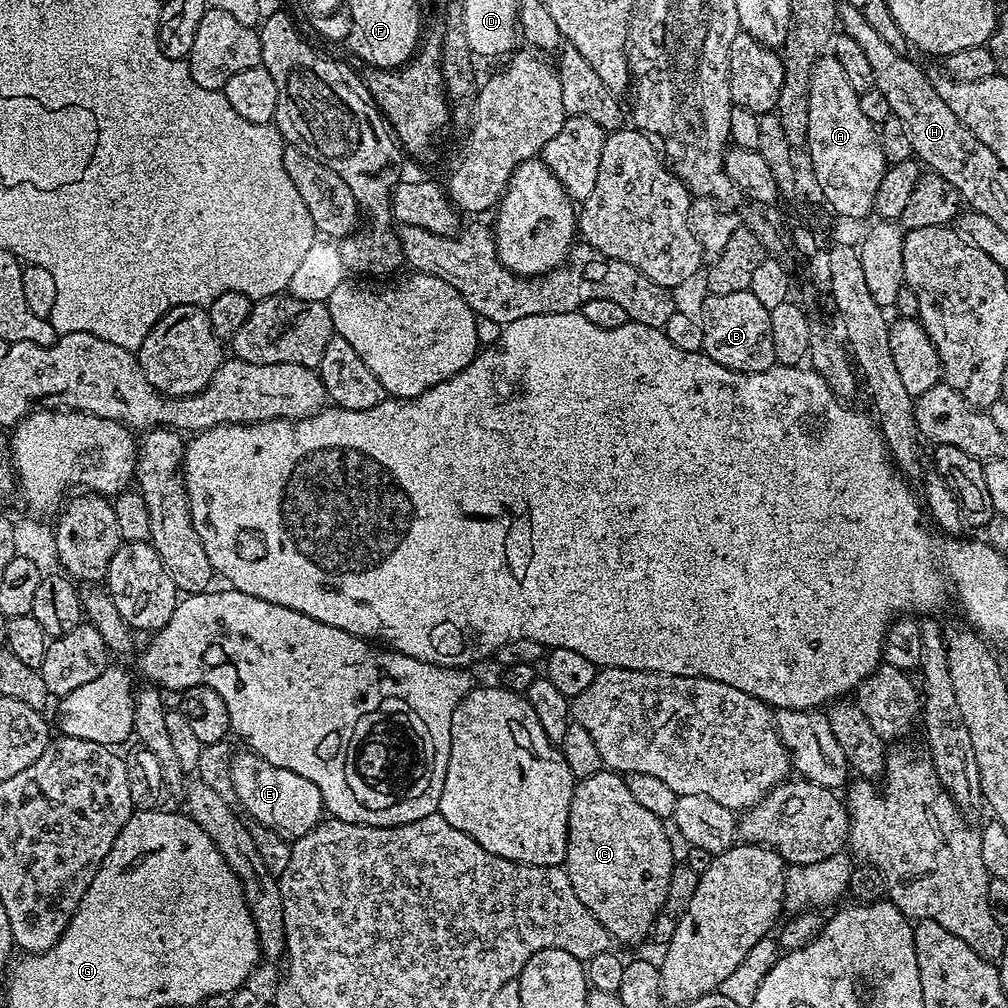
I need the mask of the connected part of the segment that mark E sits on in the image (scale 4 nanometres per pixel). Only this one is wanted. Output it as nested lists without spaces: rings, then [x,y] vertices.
[[[237,751],[233,755],[230,766],[230,782],[235,803],[249,817],[252,815],[257,825],[274,829],[289,842],[310,834],[310,830],[314,830],[314,826],[325,815],[322,790],[318,790],[314,782],[302,778],[302,774],[294,774],[294,770],[282,770],[266,762],[266,758],[262,758],[257,752],[243,751]]]

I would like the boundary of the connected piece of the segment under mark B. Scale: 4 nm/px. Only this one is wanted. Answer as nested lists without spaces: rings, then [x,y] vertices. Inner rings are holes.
[[[750,291],[738,294],[708,294],[705,295],[704,305],[698,311],[698,319],[702,326],[702,349],[718,366],[726,366],[735,372],[765,372],[776,364],[774,354],[774,334],[770,330],[770,310],[754,298]]]

